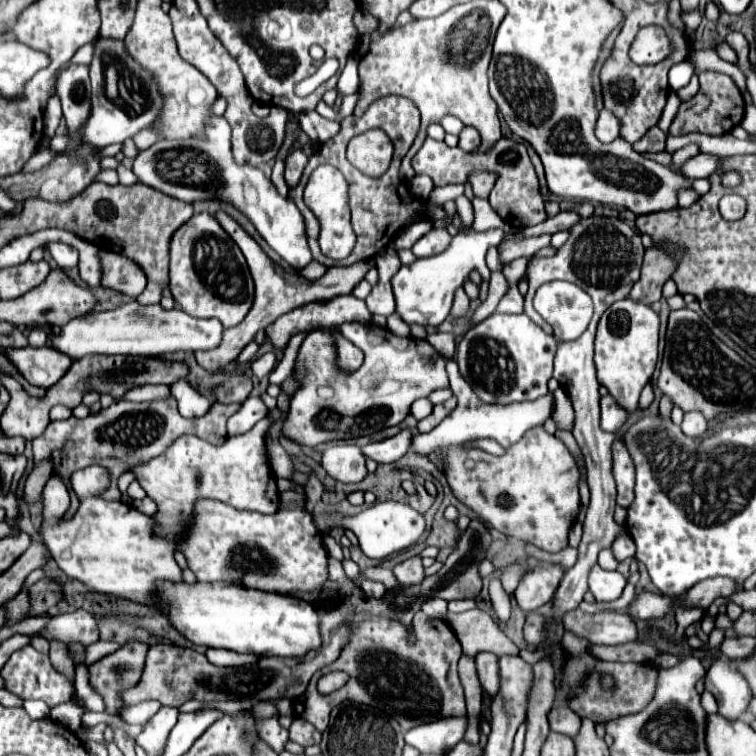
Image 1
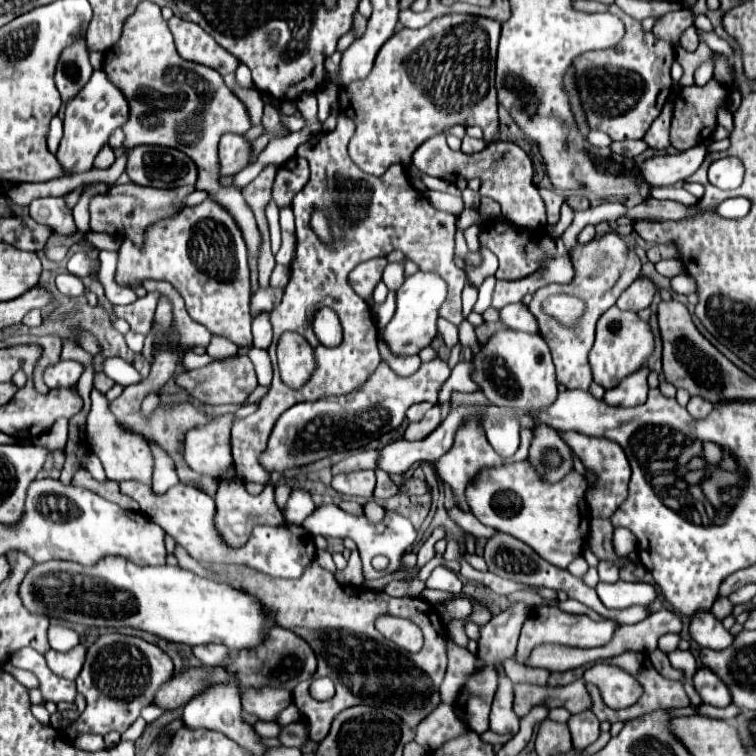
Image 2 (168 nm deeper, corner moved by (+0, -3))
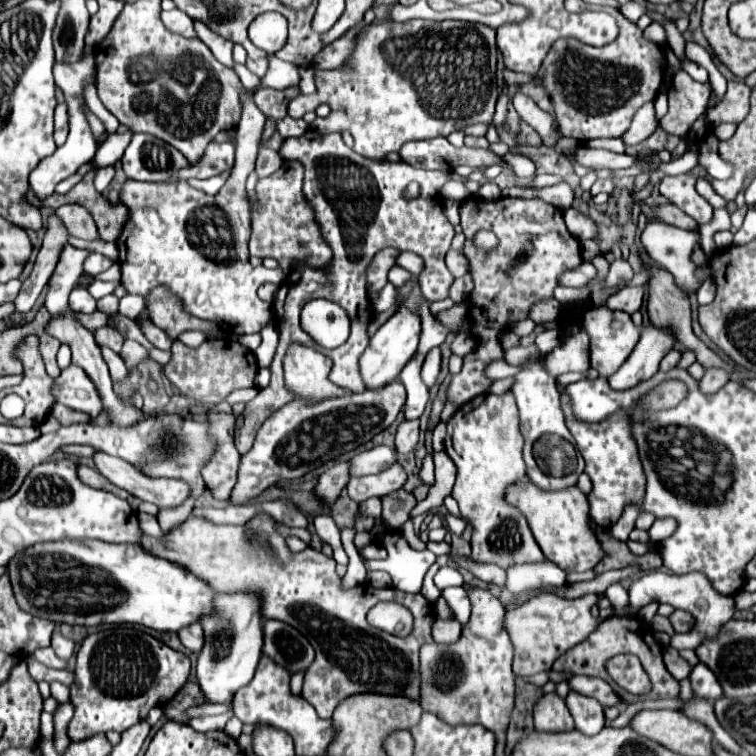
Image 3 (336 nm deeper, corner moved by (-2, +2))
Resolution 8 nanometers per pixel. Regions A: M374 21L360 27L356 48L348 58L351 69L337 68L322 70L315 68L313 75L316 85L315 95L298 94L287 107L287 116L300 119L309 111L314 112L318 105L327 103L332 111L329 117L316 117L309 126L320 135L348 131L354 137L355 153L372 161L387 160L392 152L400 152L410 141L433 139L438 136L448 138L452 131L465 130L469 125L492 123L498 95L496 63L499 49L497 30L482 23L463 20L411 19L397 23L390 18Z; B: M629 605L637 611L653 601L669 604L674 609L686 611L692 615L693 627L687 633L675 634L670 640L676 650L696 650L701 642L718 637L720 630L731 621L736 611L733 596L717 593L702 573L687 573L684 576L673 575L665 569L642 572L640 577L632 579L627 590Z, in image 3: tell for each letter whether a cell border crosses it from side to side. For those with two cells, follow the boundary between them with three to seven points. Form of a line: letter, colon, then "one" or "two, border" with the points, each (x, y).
A: one
B: one

